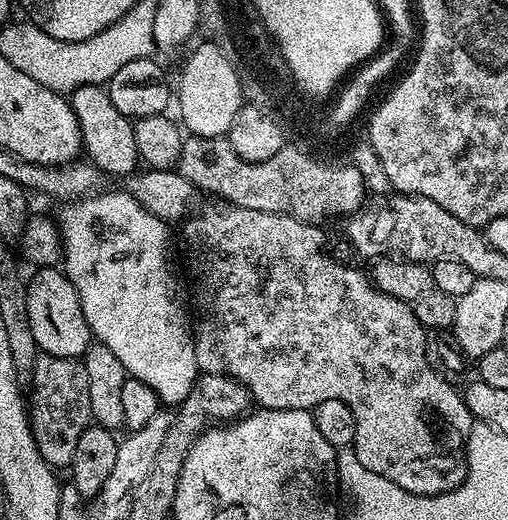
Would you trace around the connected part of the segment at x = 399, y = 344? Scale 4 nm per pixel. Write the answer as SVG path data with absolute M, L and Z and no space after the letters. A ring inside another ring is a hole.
M214 204L218 205L206 205L202 210L199 208L193 215L187 216L180 225L182 245L186 248L186 265L190 268L191 279L194 280L192 332L194 354L199 370L236 379L250 392L251 398L264 409L310 409L324 403L324 399L340 399L340 403L348 403L352 416L356 418L356 439L352 448L360 463L368 467L368 471L376 471L376 475L392 479L396 487L404 487L404 491L412 491L412 495L431 497L437 493L447 493L449 489L457 489L466 475L464 454L472 418L463 394L459 390L457 393L454 390L457 388L451 382L430 369L424 355L428 331L422 326L420 319L416 319L411 302L381 293L374 286L373 280L367 274L365 277L356 266L345 265L344 262L329 257L322 250L322 233L318 230L321 228L317 224L268 211L248 211L248 207Z

